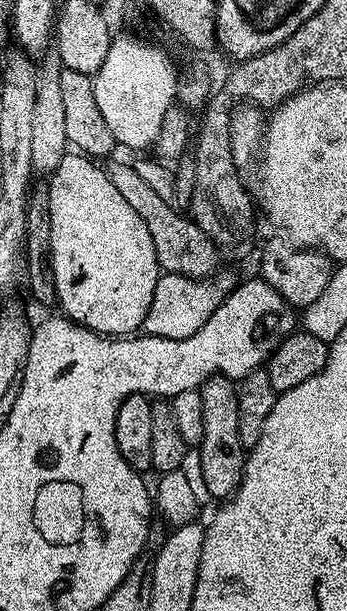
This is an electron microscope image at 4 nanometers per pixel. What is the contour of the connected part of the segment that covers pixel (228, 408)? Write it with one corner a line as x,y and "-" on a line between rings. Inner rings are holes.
214,375
204,381
200,388
200,405
204,409
204,433
196,450
200,457
200,469
204,469
204,486
208,488
211,500
225,501
240,485
248,454
238,436
240,413
235,380
227,379
225,375

